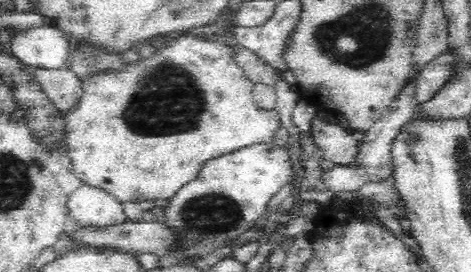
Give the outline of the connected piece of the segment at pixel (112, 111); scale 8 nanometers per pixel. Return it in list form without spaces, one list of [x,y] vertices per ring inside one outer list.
[[[183,33],[182,37],[170,41],[168,44],[168,47],[161,48],[161,50],[158,49],[159,54],[157,56],[152,56],[136,64],[129,65],[120,73],[105,73],[82,80],[85,94],[82,96],[81,102],[72,111],[65,114],[65,121],[69,128],[67,153],[72,162],[73,172],[83,183],[105,190],[105,193],[111,194],[120,203],[139,203],[143,202],[143,200],[155,201],[159,199],[169,201],[183,186],[187,185],[187,182],[195,180],[199,176],[200,170],[208,160],[233,152],[233,150],[243,146],[249,146],[255,142],[269,142],[273,138],[275,130],[277,130],[280,117],[278,112],[275,109],[263,111],[255,105],[252,97],[254,84],[247,80],[235,58],[229,56],[229,53],[221,43],[212,40],[203,41],[201,38],[193,38],[190,34]]]

